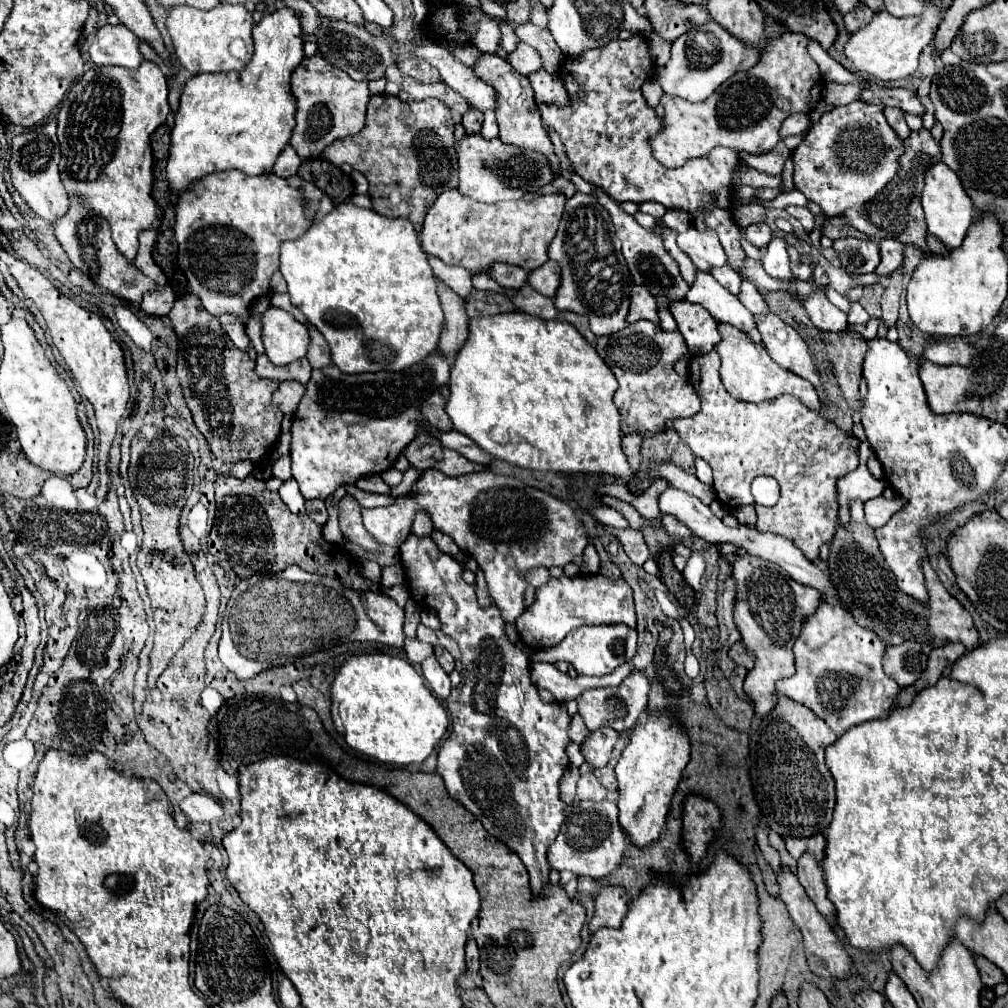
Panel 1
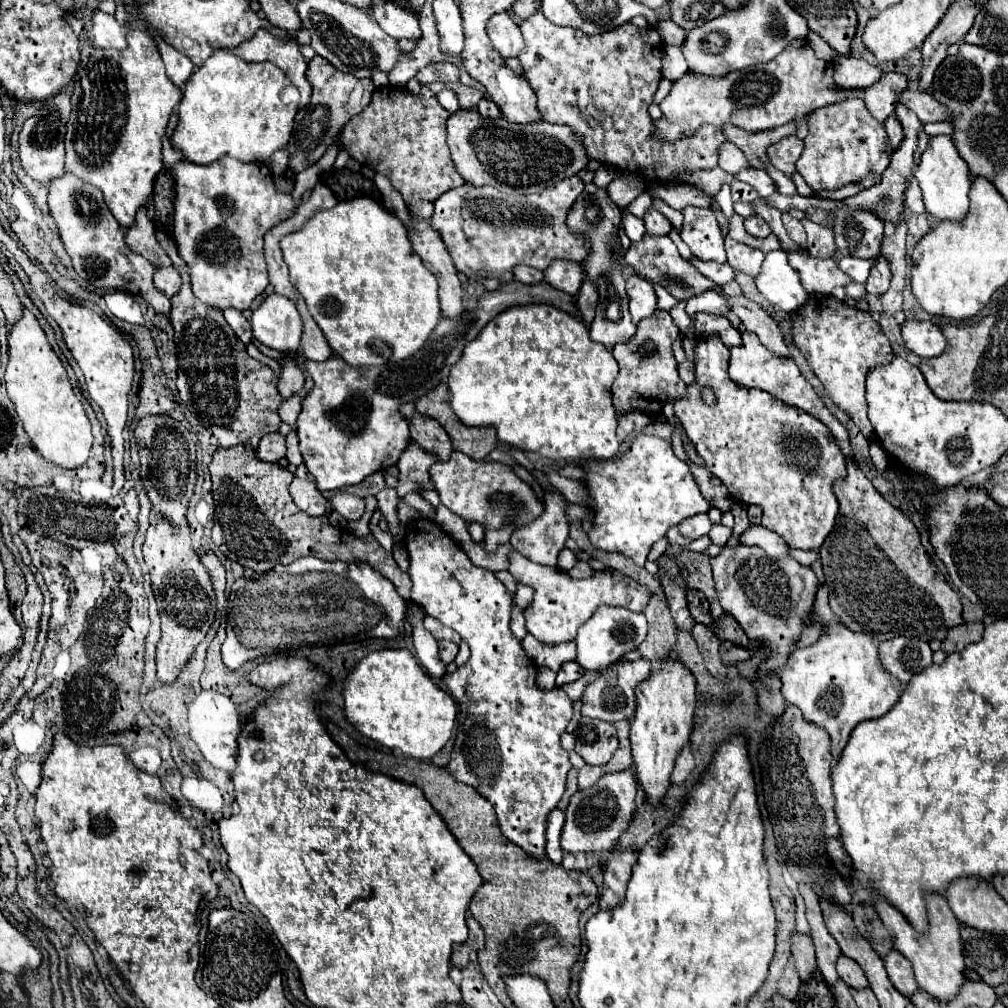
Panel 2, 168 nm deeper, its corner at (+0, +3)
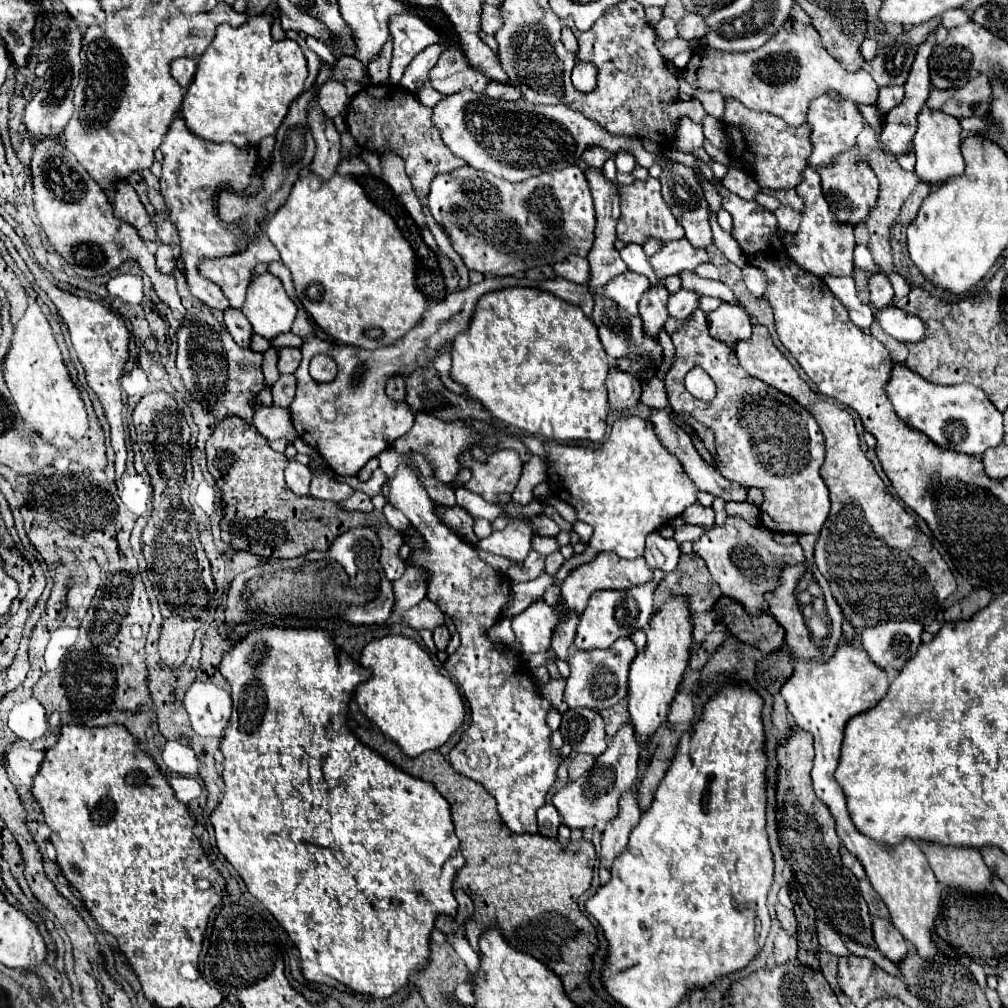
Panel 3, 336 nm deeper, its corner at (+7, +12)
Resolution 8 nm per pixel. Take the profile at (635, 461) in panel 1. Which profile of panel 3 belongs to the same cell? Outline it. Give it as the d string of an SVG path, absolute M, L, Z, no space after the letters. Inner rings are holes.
M615 364L609 368L609 376L605 380L605 388L609 394L609 404L615 410L629 408L639 402L641 396L641 382L635 374L627 374L619 370Z

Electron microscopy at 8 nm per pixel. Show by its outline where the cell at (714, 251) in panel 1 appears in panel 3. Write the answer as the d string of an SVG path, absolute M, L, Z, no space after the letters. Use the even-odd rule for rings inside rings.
M669 162L663 168L663 172L659 176L659 182L661 182L661 196L663 196L663 200L667 202L667 206L675 214L675 220L685 228L685 238L693 246L699 246L699 248L705 248L705 246L713 244L711 226L709 226L709 204L707 204L707 200L703 196L703 188L701 188L699 180L695 178L693 170L689 166L685 166L685 164Z

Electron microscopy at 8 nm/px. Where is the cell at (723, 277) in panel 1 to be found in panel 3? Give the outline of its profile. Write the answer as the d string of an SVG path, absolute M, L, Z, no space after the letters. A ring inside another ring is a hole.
M681 238L681 240L663 244L663 248L649 258L649 264L651 264L655 276L659 280L663 280L671 274L695 270L699 264L703 264L707 260L709 258L703 248L693 248L687 238Z

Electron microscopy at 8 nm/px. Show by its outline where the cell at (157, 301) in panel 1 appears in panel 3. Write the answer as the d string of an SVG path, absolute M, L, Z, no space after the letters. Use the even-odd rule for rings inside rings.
M161 244L157 248L157 268L163 272L163 274L171 274L173 268L175 268L175 254L173 254L173 248L167 246L167 244Z

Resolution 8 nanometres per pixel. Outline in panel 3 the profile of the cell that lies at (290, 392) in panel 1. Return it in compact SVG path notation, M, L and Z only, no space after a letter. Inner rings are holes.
M279 348L279 372L295 372L301 362L301 350L299 348Z

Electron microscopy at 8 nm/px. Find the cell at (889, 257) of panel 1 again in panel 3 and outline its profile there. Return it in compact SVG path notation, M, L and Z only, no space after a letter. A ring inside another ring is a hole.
M883 272L873 274L869 278L869 292L871 292L871 304L875 308L883 308L883 306L891 304L891 300L893 300L891 282L887 280L887 276Z

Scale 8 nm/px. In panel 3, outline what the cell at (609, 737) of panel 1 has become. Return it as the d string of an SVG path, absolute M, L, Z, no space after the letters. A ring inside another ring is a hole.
M569 708L563 714L559 732L575 752L597 756L597 754L603 754L603 750L607 748L605 724L595 710Z

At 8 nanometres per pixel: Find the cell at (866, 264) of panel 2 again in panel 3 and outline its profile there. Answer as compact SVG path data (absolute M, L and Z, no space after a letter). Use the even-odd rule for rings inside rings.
M857 246L855 248L855 266L861 268L861 270L865 270L865 272L871 272L871 274L881 272L881 268L871 258L871 252L867 250L867 246Z

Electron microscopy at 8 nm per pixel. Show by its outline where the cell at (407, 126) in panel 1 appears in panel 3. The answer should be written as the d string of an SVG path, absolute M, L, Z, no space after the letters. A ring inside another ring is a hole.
M371 84L363 88L349 104L347 128L363 150L381 152L385 148L397 150L405 160L407 176L411 178L415 194L423 200L429 194L429 184L437 174L451 172L459 166L465 166L465 160L457 158L445 142L441 142L439 130L431 122L433 110L423 106L411 92L403 90L399 84Z

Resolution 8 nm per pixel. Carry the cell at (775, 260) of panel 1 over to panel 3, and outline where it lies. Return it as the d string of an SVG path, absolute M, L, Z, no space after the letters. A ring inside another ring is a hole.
M749 264L743 268L743 282L747 284L747 288L755 296L761 296L765 292L765 288L767 288L767 280L765 280L763 272L759 268L755 268L755 266L749 266Z

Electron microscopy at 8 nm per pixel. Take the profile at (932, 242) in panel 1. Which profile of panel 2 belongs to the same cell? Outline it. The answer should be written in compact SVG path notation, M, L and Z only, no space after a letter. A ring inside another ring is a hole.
M912 177L910 179L910 187L906 189L906 207L912 211L912 213L926 213L924 209L924 203L922 203L922 193L920 193L920 187L918 187L918 181Z

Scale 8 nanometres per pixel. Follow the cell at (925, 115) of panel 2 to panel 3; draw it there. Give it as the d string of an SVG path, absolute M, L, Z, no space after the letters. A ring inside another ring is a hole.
M985 74L969 80L963 88L931 90L927 104L957 118L989 116L991 108L991 84Z

